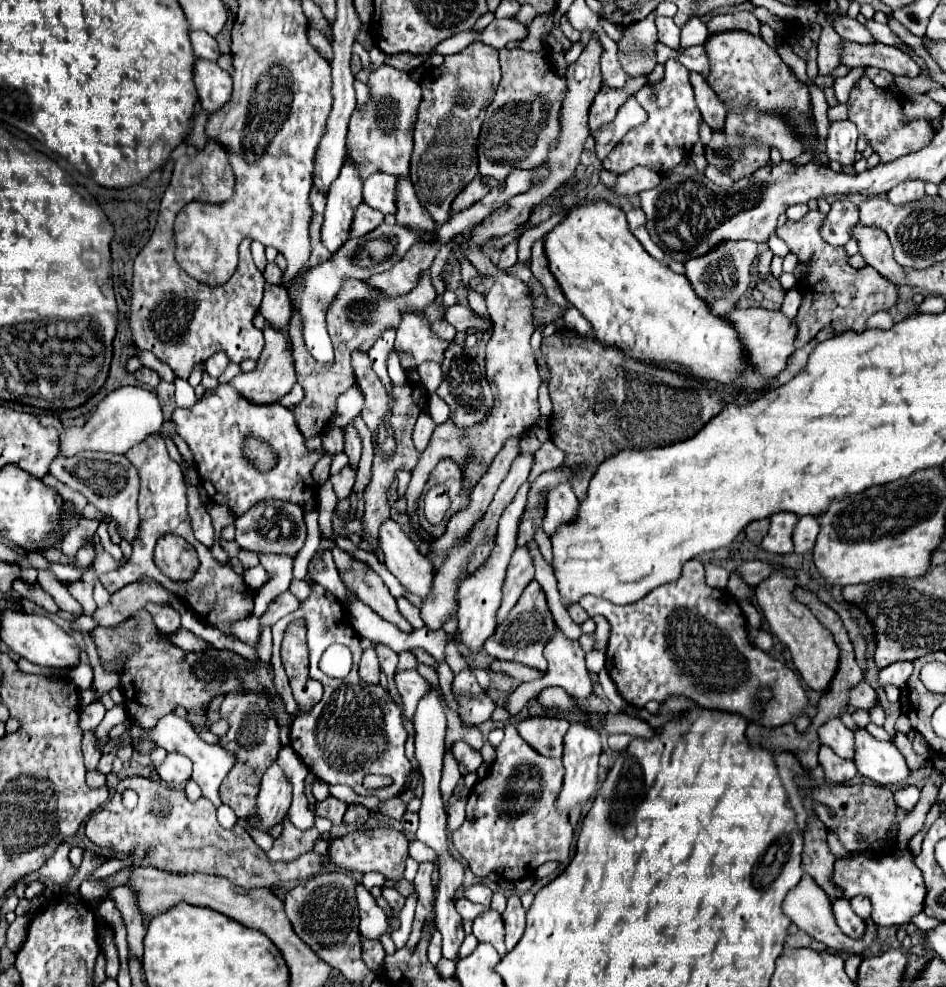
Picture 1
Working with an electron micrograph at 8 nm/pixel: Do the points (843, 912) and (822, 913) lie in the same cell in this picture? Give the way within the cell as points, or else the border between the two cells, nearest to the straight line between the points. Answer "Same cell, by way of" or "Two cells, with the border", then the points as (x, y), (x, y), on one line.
Two cells, with the border (832, 900), (835, 922), (844, 935), (860, 940), (866, 932), (866, 921)

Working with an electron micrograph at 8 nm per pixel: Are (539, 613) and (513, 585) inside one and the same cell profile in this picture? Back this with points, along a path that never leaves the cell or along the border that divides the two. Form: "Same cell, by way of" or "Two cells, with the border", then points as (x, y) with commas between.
Two cells, with the border (497, 626), (500, 626), (508, 618), (512, 607), (518, 602), (522, 591), (534, 580)

